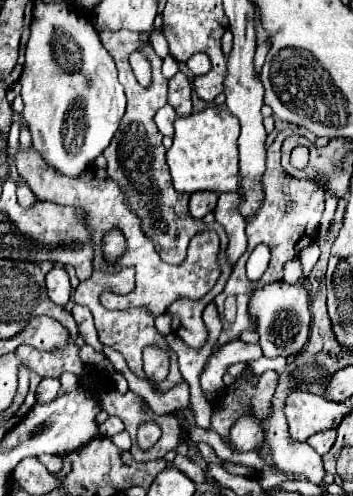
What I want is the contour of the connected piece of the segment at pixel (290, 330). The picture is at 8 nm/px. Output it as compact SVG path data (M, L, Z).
M274 282L264 288L258 288L250 300L250 312L258 318L258 334L260 346L268 358L274 356L292 356L296 354L306 338L308 338L308 324L310 324L310 310L308 310L308 294L302 284L286 284Z

